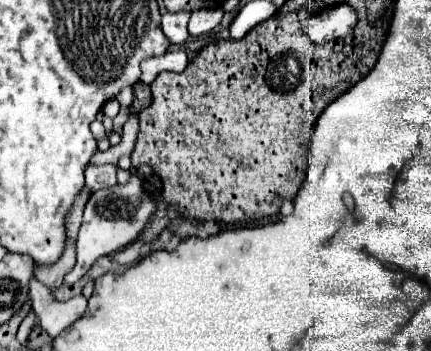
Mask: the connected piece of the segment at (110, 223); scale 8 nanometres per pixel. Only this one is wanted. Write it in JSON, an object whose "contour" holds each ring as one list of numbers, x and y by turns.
{"contour":[[132,175,130,181,124,185,116,183,110,189,92,193,92,197,86,203,82,227,80,227,78,241,76,241,78,261,76,261,76,267,66,275,66,281,78,281,94,265,96,259,110,255,114,251,120,251,126,245,134,243,140,237,140,233,144,231,146,223,150,221,150,217,154,215,156,209,158,209,156,199,152,195,148,195,148,191,144,189,142,181,136,175]]}

